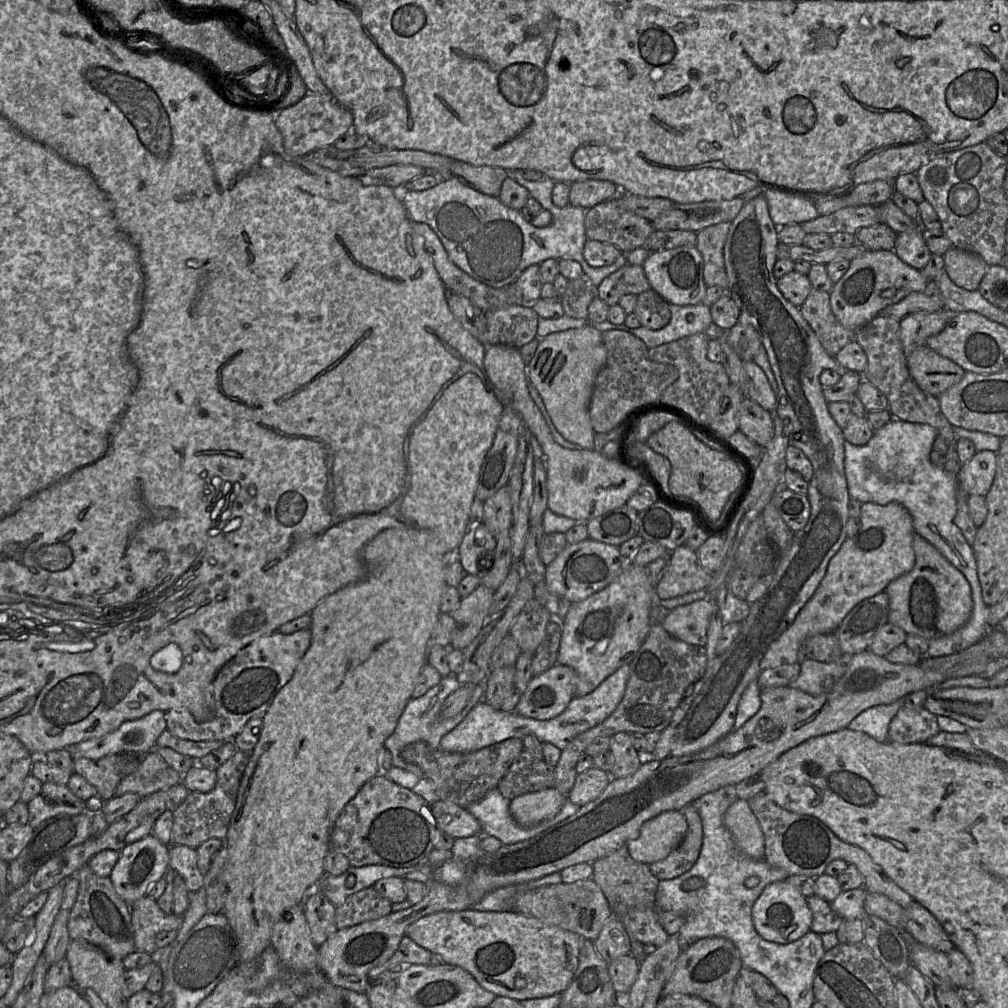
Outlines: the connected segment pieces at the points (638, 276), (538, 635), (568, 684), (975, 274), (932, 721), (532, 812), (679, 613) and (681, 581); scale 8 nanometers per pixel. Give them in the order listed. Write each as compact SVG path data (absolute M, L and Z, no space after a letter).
M626 264L603 279L597 286L597 297L607 305L618 304L627 294L639 295L651 289L642 265Z
M532 598L514 620L509 635L516 640L522 652L535 652L545 638L551 619L547 608Z
M556 664L534 676L521 694L515 712L536 720L549 720L561 714L574 698L575 671Z
M951 248L943 255L944 271L958 287L968 291L978 289L989 265L978 255Z
M903 705L889 724L888 741L898 744L925 743L938 732L940 732L940 729L935 714L924 708L912 709Z
M556 788L527 793L510 801L510 814L522 827L533 826L555 816L566 801Z
M706 598L670 610L661 625L674 638L703 647L707 642L710 620L715 613L715 602L712 598Z
M686 544L671 552L667 569L655 587L655 597L670 599L690 592L707 589L712 573L705 570Z

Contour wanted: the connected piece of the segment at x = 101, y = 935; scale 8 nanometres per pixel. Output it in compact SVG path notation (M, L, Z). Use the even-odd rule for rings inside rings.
M86 864L74 875L79 881L78 894L69 910L68 931L72 940L85 940L109 955L123 960L137 951L134 942L131 908L117 894L109 877L97 876Z

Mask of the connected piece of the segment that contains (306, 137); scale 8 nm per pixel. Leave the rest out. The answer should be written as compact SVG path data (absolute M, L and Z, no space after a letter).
M331 93L309 94L284 109L271 110L275 125L281 133L283 147L291 158L300 158L317 149L333 145L335 141L349 132L353 132L352 113L338 104Z

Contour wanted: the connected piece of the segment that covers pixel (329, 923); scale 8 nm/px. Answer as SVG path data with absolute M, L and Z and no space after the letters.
M317 887L307 895L304 905L311 940L319 947L338 930L337 907Z

